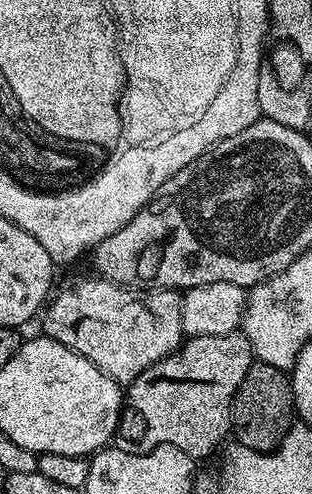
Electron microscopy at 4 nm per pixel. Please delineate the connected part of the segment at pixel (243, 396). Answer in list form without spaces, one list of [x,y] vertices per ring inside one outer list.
[[[254,361],[251,369],[247,369],[247,377],[243,377],[243,385],[239,385],[233,398],[231,435],[236,442],[247,445],[247,449],[266,453],[281,444],[295,422],[293,390],[289,380],[290,376],[275,369],[275,365]]]

